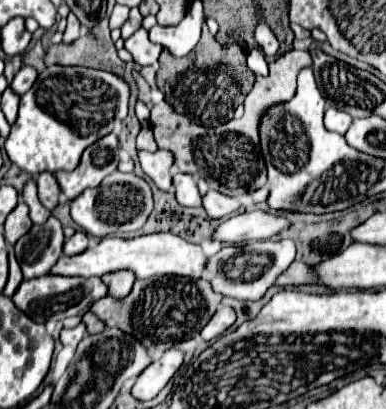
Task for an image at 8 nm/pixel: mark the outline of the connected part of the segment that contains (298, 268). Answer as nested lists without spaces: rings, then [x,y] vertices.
[[[295,260],[279,278],[277,278],[277,286],[305,286],[311,284],[315,278],[315,272],[311,270],[309,264]]]

